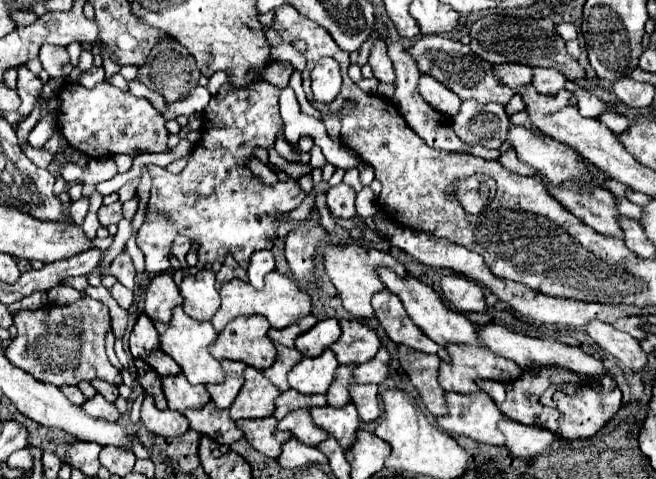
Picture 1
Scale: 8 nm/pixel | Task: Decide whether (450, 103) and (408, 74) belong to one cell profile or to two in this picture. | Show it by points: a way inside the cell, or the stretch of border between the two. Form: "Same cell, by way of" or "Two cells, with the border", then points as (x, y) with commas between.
Two cells, with the border (421, 75), (419, 91), (422, 98), (432, 108), (450, 118)

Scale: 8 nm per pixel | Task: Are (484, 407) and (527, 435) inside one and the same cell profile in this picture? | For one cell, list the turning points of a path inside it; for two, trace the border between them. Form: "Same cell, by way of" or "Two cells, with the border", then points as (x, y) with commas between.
Two cells, with the border (503, 415), (502, 420), (500, 420), (500, 423), (498, 424), (498, 430), (502, 432), (502, 434), (505, 436), (505, 447)

